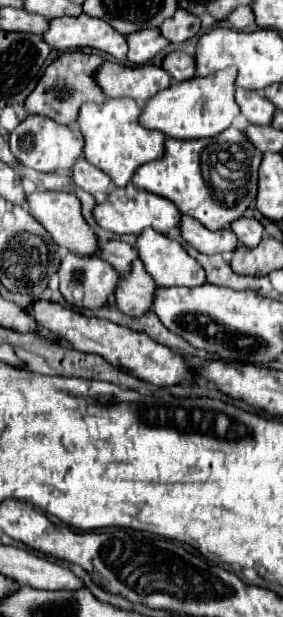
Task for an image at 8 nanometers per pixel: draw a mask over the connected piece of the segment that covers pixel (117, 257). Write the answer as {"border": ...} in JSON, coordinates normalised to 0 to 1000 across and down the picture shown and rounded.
{"border":[[[350,389],[350,418],[385,425],[420,441],[484,418],[484,405],[428,389]]]}

